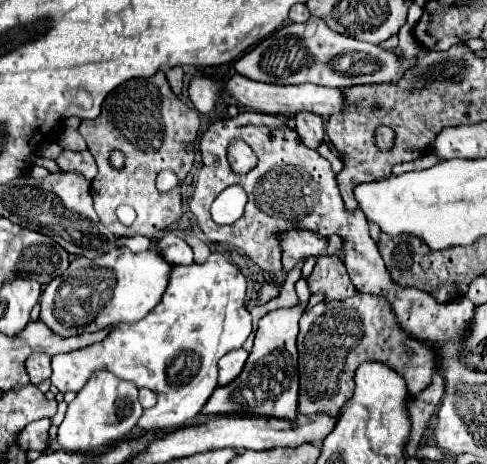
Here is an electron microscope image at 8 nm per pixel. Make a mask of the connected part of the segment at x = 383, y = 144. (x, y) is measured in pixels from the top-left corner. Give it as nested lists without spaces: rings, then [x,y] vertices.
[[[379,127],[377,129],[377,147],[389,149],[391,145],[393,145],[393,131],[389,127]]]

